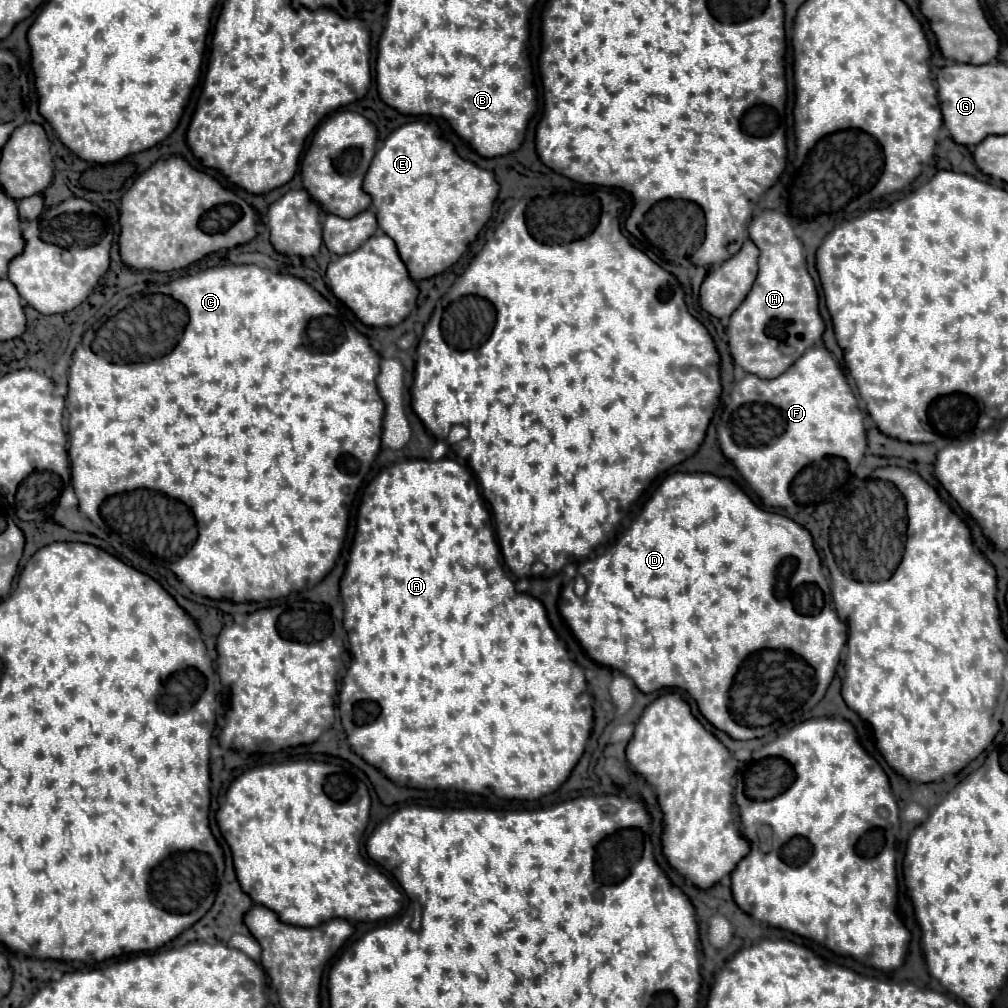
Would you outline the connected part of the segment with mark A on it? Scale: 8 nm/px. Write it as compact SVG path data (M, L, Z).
M442 458L438 462L406 459L378 474L366 486L356 516L356 534L350 550L350 560L340 580L344 628L348 634L352 662L340 684L338 712L346 742L352 752L356 752L398 786L416 790L454 788L468 794L494 794L506 800L538 800L540 796L554 792L570 776L572 768L580 760L592 730L592 696L588 694L584 670L568 658L568 650L556 638L546 618L544 606L536 598L518 594L514 590L514 582L506 576L506 570L500 562L498 544L488 526L488 518L490 514L478 492L476 478L452 458Z

